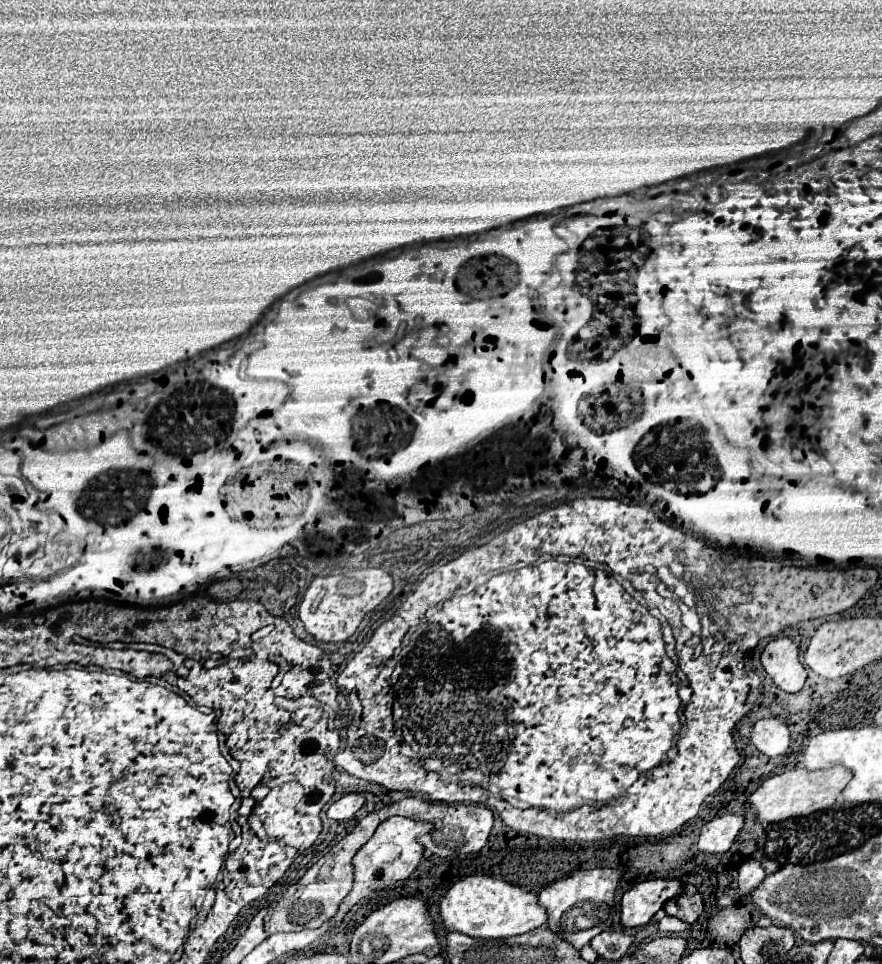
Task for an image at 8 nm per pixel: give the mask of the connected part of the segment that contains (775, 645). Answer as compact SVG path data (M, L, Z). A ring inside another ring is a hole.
M788 637L774 639L762 653L762 665L774 683L788 691L798 693L806 683L806 669L798 657L798 645Z

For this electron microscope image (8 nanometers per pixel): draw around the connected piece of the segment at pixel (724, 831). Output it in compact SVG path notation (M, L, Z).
M732 815L716 817L708 825L704 825L698 837L698 849L702 853L718 855L728 851L728 821L732 821Z

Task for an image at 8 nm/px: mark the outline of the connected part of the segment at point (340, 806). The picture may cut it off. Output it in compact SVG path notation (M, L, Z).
M362 793L344 795L344 797L340 797L338 801L334 801L334 803L328 807L326 815L328 815L330 819L334 819L334 821L346 821L346 819L354 817L354 813L364 805L364 801L366 801L366 799L364 799Z

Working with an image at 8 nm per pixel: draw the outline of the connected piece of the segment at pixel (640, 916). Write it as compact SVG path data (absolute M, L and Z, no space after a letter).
M650 879L636 883L622 895L620 923L626 929L646 925L662 905L682 891L682 883L676 879Z

